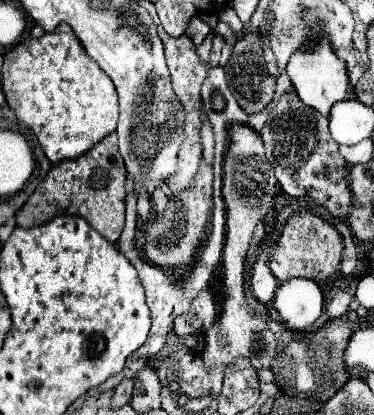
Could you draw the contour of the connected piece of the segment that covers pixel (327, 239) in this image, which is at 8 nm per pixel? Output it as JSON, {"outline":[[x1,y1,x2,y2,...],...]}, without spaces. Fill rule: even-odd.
{"outline":[[301,212,287,220,281,238,277,242,277,248,271,256,271,272,281,282,291,278,309,278,315,282,325,282,339,272,341,252,343,252,343,240,339,232,319,216,311,212]]}

